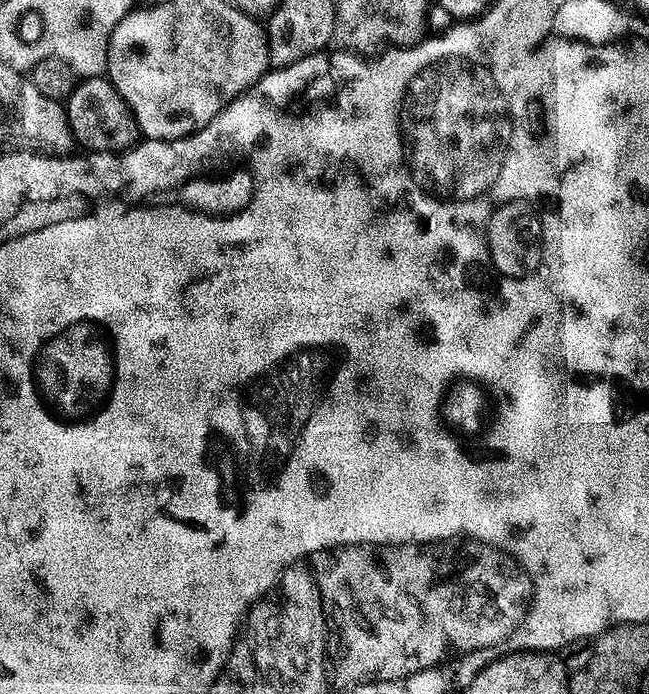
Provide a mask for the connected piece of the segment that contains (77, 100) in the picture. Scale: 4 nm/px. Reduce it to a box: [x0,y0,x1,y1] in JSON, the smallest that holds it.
[66,76,141,154]

